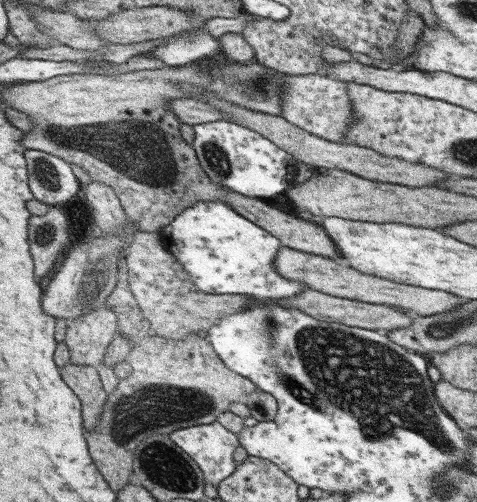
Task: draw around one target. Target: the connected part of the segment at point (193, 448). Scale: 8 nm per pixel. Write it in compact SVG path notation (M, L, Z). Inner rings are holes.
M215 422L215 424L203 424L203 426L183 428L183 430L173 432L171 438L197 460L197 464L201 466L201 470L205 474L207 484L219 486L219 484L223 484L223 480L227 480L229 476L233 476L237 472L235 452L239 450L241 442L239 442L239 436L233 430L229 430L225 424Z

